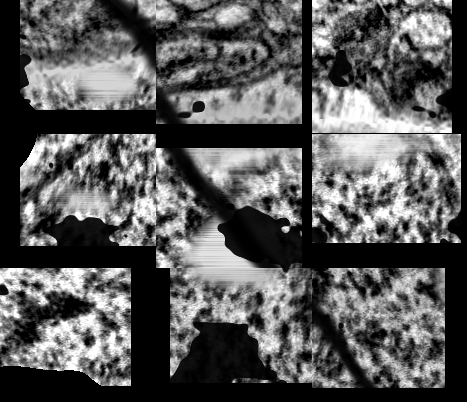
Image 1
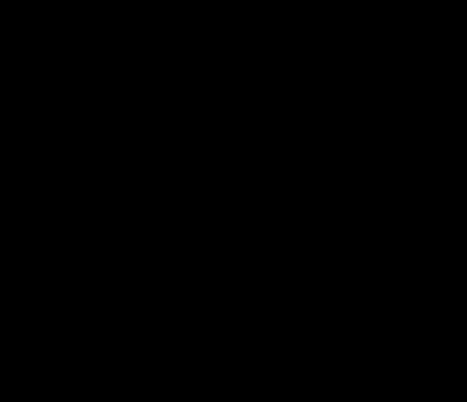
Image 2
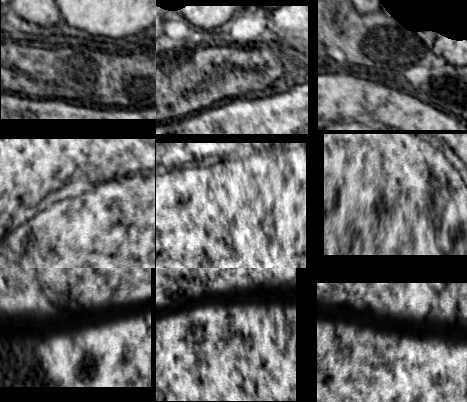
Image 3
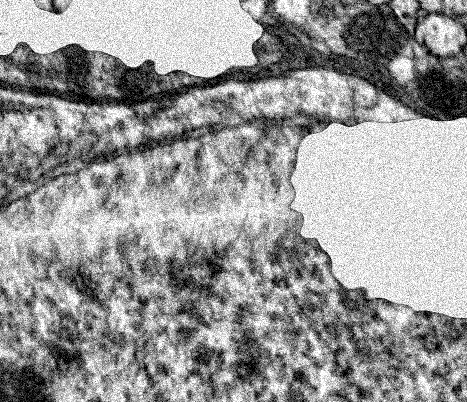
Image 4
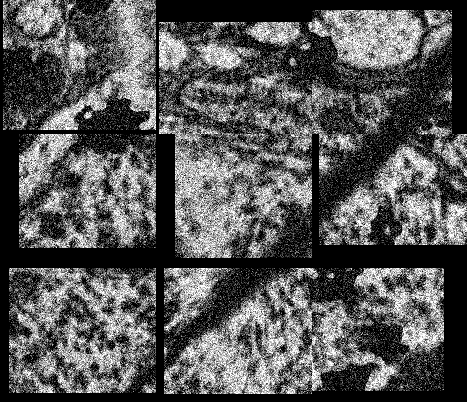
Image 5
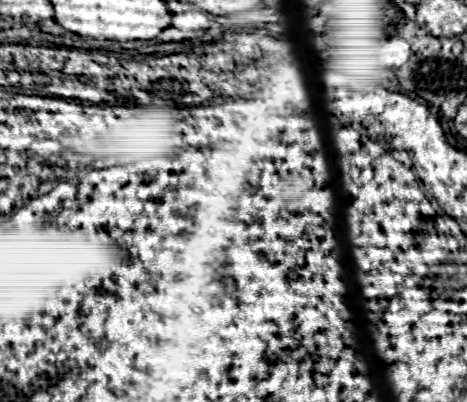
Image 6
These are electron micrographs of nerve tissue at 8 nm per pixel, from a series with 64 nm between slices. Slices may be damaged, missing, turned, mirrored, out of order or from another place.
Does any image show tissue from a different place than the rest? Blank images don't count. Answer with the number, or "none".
none

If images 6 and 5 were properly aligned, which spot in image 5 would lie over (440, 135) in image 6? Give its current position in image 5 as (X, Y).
(37, 139)

